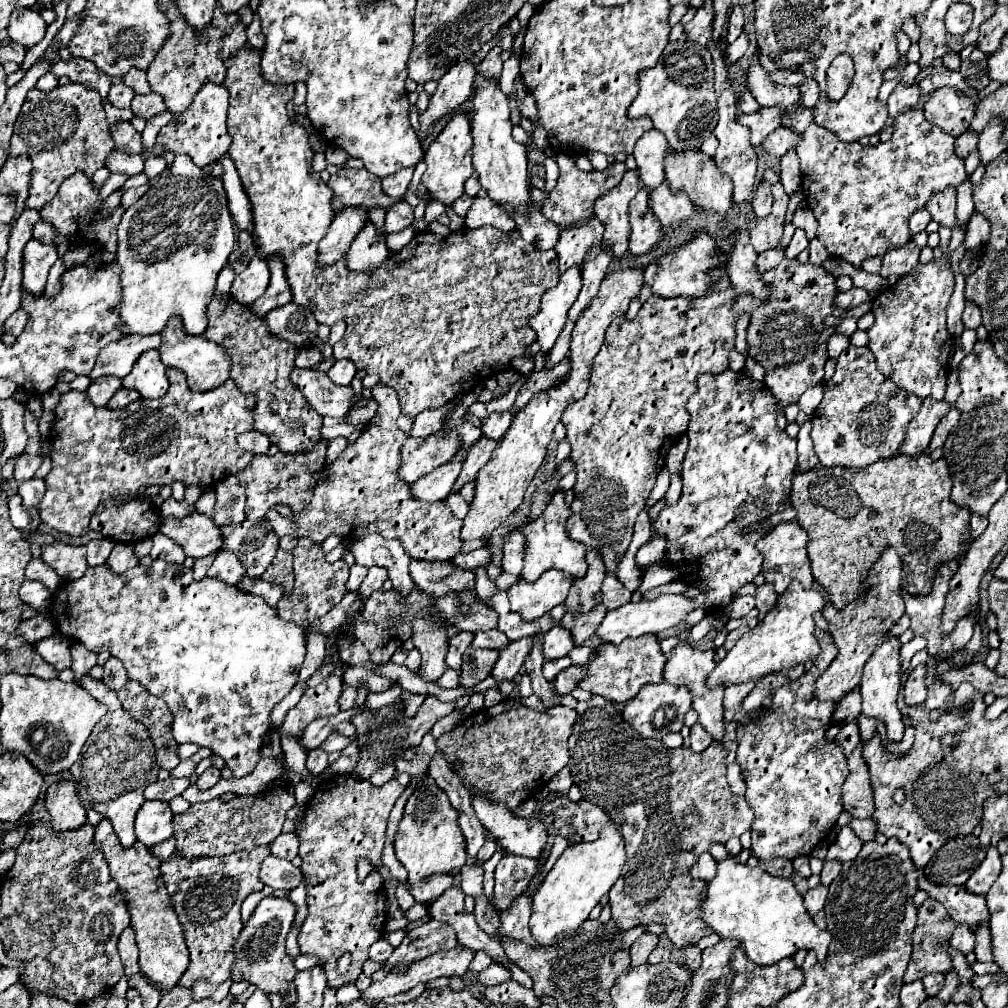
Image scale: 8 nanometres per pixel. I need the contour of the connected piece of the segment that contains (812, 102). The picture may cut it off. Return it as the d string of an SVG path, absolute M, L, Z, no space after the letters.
M808 78L806 82L802 82L800 86L800 92L802 92L802 100L804 100L804 106L806 108L814 108L816 106L816 102L818 102L818 98L820 98L820 94L818 94L818 84L812 80L812 78Z

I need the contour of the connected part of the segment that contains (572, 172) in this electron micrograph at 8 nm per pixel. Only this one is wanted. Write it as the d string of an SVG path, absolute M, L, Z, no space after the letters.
M558 154L556 156L558 168L560 168L560 178L556 188L548 194L542 214L554 222L556 226L562 228L572 228L572 226L580 226L586 224L592 216L594 216L594 202L604 196L608 190L612 190L622 180L627 171L626 165L623 162L612 162L612 166L608 166L606 170L592 170L592 172L582 172L574 166L574 160L566 154Z

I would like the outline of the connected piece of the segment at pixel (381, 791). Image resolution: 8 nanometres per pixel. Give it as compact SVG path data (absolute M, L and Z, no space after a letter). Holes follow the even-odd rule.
M332 774L322 778L304 810L304 824L298 832L298 854L302 858L300 868L308 886L308 918L298 934L298 944L302 954L322 960L328 986L332 988L356 982L362 964L368 960L368 948L382 938L386 896L378 892L382 888L382 876L376 866L380 864L380 852L386 840L388 814L402 792L404 786L400 786L398 780L390 780L384 786L372 786L368 780ZM360 858L366 858L374 866L364 882L356 880ZM344 952L352 954L352 964L344 976L338 976L336 958Z

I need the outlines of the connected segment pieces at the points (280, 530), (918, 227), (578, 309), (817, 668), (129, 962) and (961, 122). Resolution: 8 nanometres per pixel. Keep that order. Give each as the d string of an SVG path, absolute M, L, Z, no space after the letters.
M380 384L372 388L372 396L378 402L374 418L354 444L348 444L332 464L324 466L322 478L314 486L312 502L302 512L296 512L296 518L282 518L274 510L268 510L266 518L278 536L296 534L296 538L306 536L322 544L332 532L340 538L360 538L378 532L384 538L398 538L408 556L416 560L450 560L462 546L458 538L462 522L444 502L410 498L410 488L398 476L400 450L408 440L406 432L396 426L396 418L400 416L399 398L392 388Z
M926 208L916 210L916 212L912 214L912 218L910 218L910 232L912 232L912 234L922 232L930 220L932 220L932 218L930 218L930 214L928 214Z
M600 250L596 256L592 256L592 258L588 258L588 262L584 262L584 266L582 266L582 290L568 312L570 320L576 320L592 304L592 298L600 290L600 282L604 280L606 268L610 262L612 262L612 258L608 258L608 254L604 254L604 250Z
M816 627L815 634L820 644L820 654L814 658L814 664L810 670L806 670L798 680L788 682L786 686L778 688L772 694L772 706L760 708L752 712L752 718L758 718L758 722L748 722L746 726L738 724L738 754L736 762L740 764L742 778L746 780L746 802L754 810L754 824L752 824L752 854L758 856L764 862L776 860L776 858L796 858L806 856L814 846L818 846L828 832L836 826L836 820L842 812L842 784L848 776L846 758L842 754L842 748L834 744L830 748L830 742L824 740L826 728L830 726L830 716L834 712L834 702L816 702L812 700L812 690L816 678L830 666L830 662L836 658L838 650L830 635L822 633Z
M126 928L118 940L118 952L124 964L124 972L126 976L138 974L140 966L138 966L138 950L136 950L136 940L134 940L134 930Z
M940 88L924 104L926 120L952 136L964 134L970 128L974 114L976 102L956 88Z

